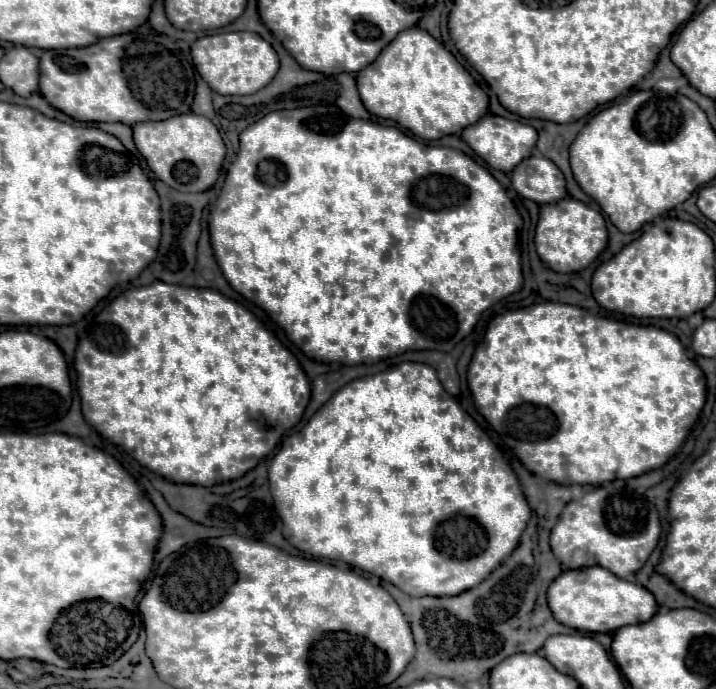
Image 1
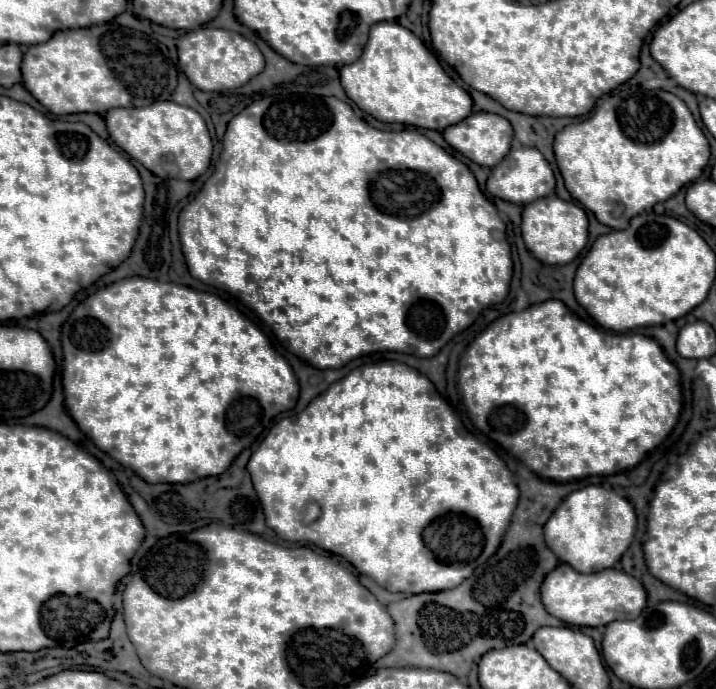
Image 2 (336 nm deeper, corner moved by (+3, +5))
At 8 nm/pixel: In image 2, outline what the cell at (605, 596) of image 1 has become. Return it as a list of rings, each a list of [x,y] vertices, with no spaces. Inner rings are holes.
[[[559,564],[541,584],[541,600],[545,610],[571,626],[605,626],[613,620],[635,620],[647,602],[643,584],[623,570],[607,568],[603,572],[581,574],[569,564]]]

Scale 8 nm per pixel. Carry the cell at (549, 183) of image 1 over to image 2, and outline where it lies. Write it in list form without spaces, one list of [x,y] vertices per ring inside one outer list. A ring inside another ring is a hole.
[[[515,148],[511,150],[505,160],[501,160],[501,164],[493,166],[489,178],[487,178],[487,192],[495,198],[501,198],[505,202],[513,202],[513,204],[529,204],[533,200],[539,200],[543,196],[553,194],[555,190],[555,176],[551,166],[547,164],[547,160],[543,158],[543,154],[537,148]]]

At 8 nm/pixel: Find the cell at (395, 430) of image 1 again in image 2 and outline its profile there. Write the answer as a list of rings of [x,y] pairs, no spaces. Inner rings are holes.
[[[380,361],[363,365],[353,370],[349,376],[345,376],[343,380],[331,384],[327,392],[313,398],[309,406],[295,418],[281,418],[263,438],[259,448],[251,454],[247,462],[247,472],[251,474],[253,488],[263,506],[265,522],[271,530],[277,532],[279,538],[291,543],[311,542],[321,550],[345,558],[361,574],[369,576],[389,592],[405,592],[405,594],[441,592],[441,590],[455,588],[465,578],[469,578],[473,570],[489,556],[493,556],[493,552],[499,548],[501,538],[511,522],[513,510],[519,500],[519,488],[515,486],[513,474],[509,472],[507,464],[489,445],[479,442],[476,436],[465,430],[465,426],[455,416],[451,406],[437,394],[429,378],[425,378],[415,368],[409,368],[407,364],[397,361]]]

